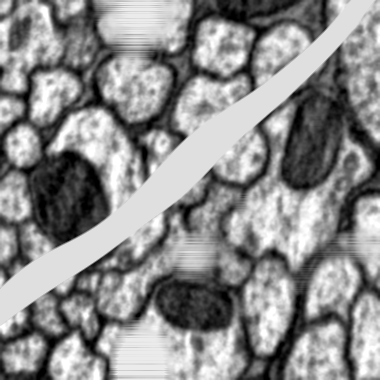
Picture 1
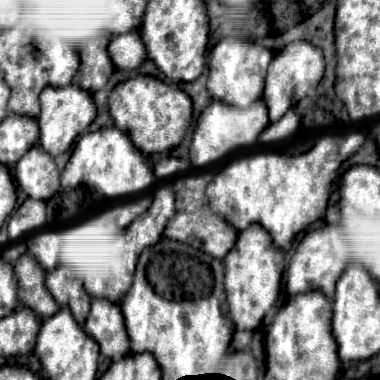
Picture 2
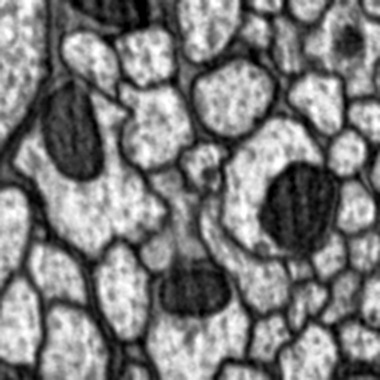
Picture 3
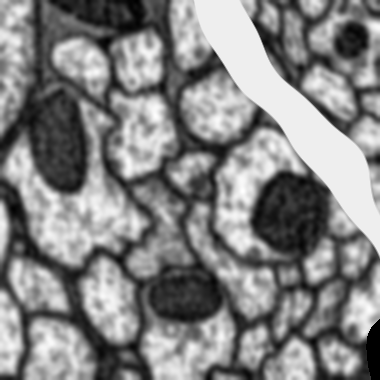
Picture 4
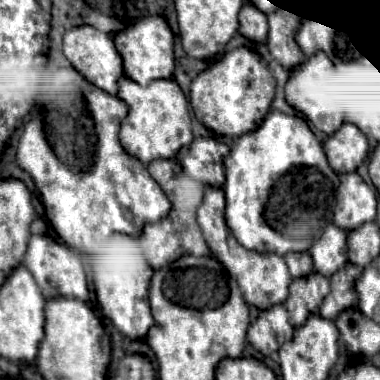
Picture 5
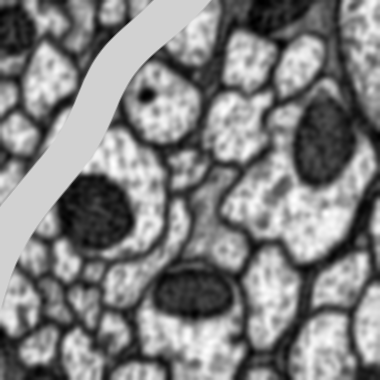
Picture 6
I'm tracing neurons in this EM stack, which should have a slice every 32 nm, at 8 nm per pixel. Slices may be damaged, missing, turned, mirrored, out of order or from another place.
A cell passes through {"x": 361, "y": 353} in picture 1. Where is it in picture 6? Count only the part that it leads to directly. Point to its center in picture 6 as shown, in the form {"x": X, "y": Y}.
{"x": 379, "y": 332}

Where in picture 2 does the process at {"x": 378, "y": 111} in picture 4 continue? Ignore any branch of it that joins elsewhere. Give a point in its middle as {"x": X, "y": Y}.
{"x": 15, "y": 135}

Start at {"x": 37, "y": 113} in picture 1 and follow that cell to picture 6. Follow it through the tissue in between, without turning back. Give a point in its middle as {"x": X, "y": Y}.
{"x": 51, "y": 78}

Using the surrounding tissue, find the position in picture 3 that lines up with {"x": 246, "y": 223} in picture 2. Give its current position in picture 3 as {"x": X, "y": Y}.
{"x": 127, "y": 241}

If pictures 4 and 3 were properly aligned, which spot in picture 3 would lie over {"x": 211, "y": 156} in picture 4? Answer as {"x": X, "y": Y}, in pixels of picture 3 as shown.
{"x": 222, "y": 148}

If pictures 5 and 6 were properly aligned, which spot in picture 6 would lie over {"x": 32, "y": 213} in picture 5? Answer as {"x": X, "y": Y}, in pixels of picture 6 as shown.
{"x": 368, "y": 229}

